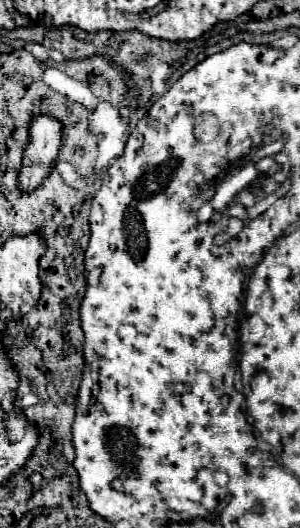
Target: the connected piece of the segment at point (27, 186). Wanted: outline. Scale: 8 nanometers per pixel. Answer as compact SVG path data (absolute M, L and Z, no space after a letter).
M40 114L30 120L28 144L24 148L22 168L18 172L20 192L32 192L48 178L60 152L62 128L62 122L48 114Z

